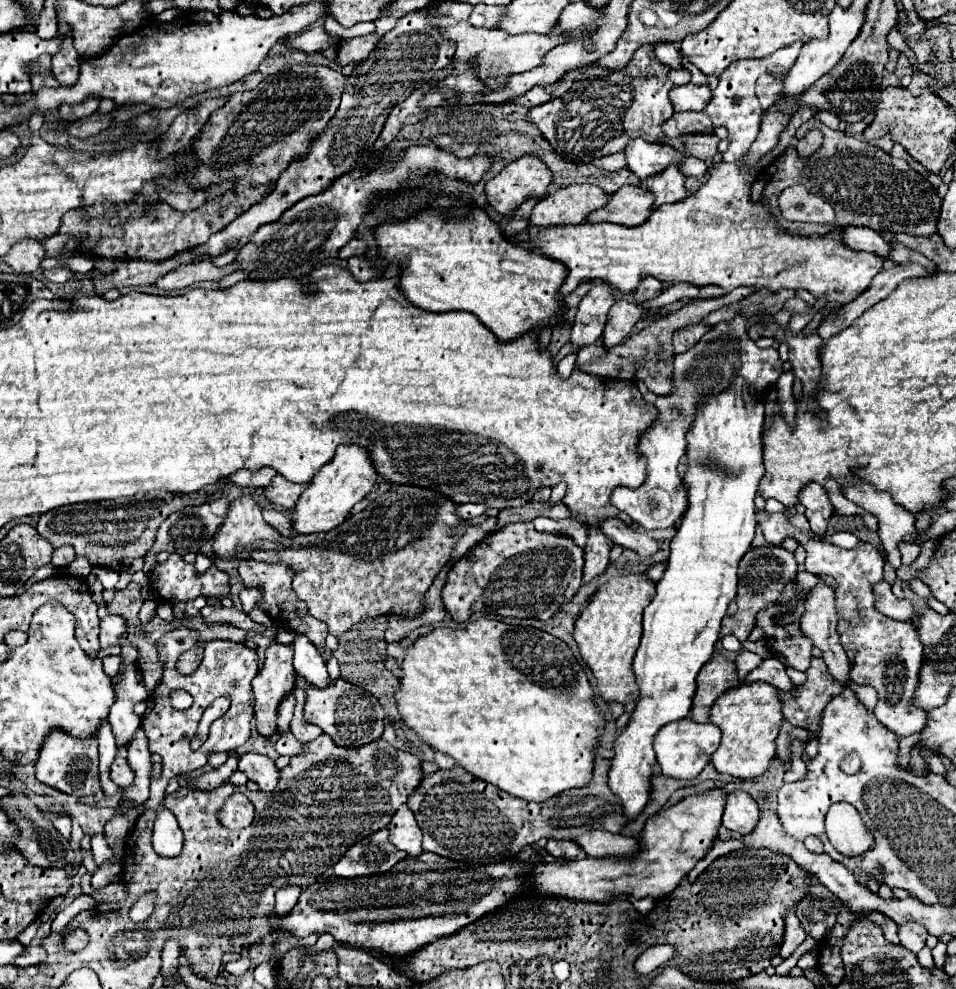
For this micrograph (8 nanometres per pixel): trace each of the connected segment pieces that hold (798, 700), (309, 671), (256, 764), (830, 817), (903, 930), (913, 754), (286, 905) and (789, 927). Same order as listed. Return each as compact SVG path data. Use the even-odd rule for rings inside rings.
M812 657L812 663L806 671L806 683L794 691L778 691L782 715L788 723L796 727L808 727L812 733L816 733L822 709L842 689L844 687L828 673L824 659Z
M294 633L294 669L308 679L308 683L324 687L328 683L326 663L320 657L318 649L310 643L304 633Z
M244 753L240 757L240 767L242 773L246 773L246 777L254 783L260 785L262 791L272 791L278 785L278 769L274 765L274 761L266 755L258 755L258 753Z
M834 803L828 809L826 833L842 855L862 855L872 847L872 835L868 835L868 829L860 823L858 811L848 803Z
M906 923L898 927L898 937L906 949L910 949L912 953L920 953L926 947L928 931L924 931L924 927L920 927L918 923Z
M915 746L910 752L909 767L918 775L923 775L924 771L929 771L928 764L920 756L920 746Z
M286 885L282 889L276 891L276 913L274 913L274 921L278 923L282 917L288 915L288 911L292 911L298 903L302 889L294 887L294 885Z
M790 911L788 917L786 917L786 933L784 933L784 941L782 941L782 947L780 947L780 957L782 959L790 957L804 939L806 939L806 933L804 933L798 917Z

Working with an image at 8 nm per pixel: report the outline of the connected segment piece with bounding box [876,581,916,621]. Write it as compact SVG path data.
M878 583L876 585L876 595L880 599L876 599L876 609L892 619L898 619L898 621L914 621L914 607L908 599L898 599L894 597L894 593L890 591L890 583Z

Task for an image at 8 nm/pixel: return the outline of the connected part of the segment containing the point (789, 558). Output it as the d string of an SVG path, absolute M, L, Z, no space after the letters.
M764 545L764 547L752 547L740 561L738 565L738 611L732 617L724 617L722 619L722 635L736 635L740 641L746 641L752 627L756 625L756 613L766 609L768 605L776 603L778 597L782 595L784 587L788 583L796 581L796 561L794 555L790 551L786 551L784 547L776 547L776 545Z

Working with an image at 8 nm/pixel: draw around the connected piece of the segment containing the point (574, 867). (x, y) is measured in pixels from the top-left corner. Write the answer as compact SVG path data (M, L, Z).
M708 789L688 795L676 805L656 813L646 821L640 839L640 855L634 859L592 859L570 861L566 865L542 863L534 871L534 887L538 893L560 895L580 901L608 901L614 895L654 897L670 895L678 883L692 871L692 867L710 851L722 825L726 793L724 789Z

